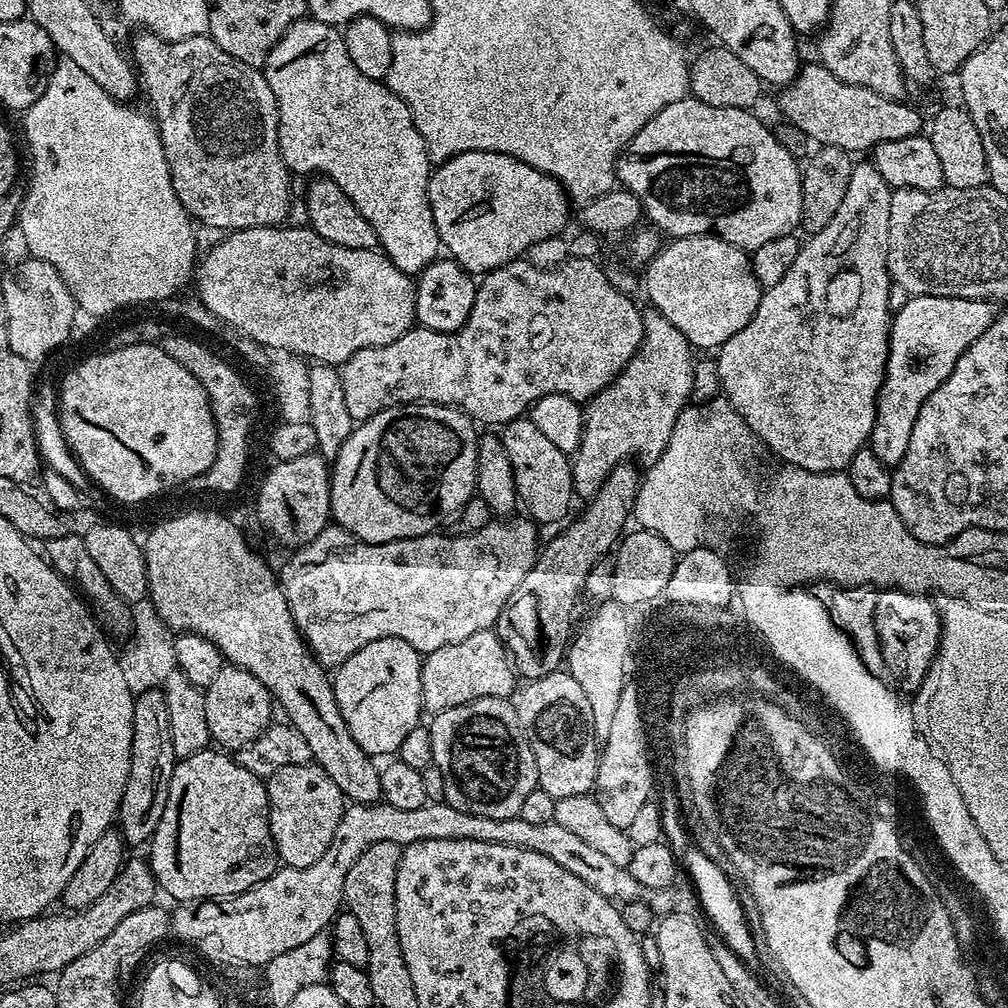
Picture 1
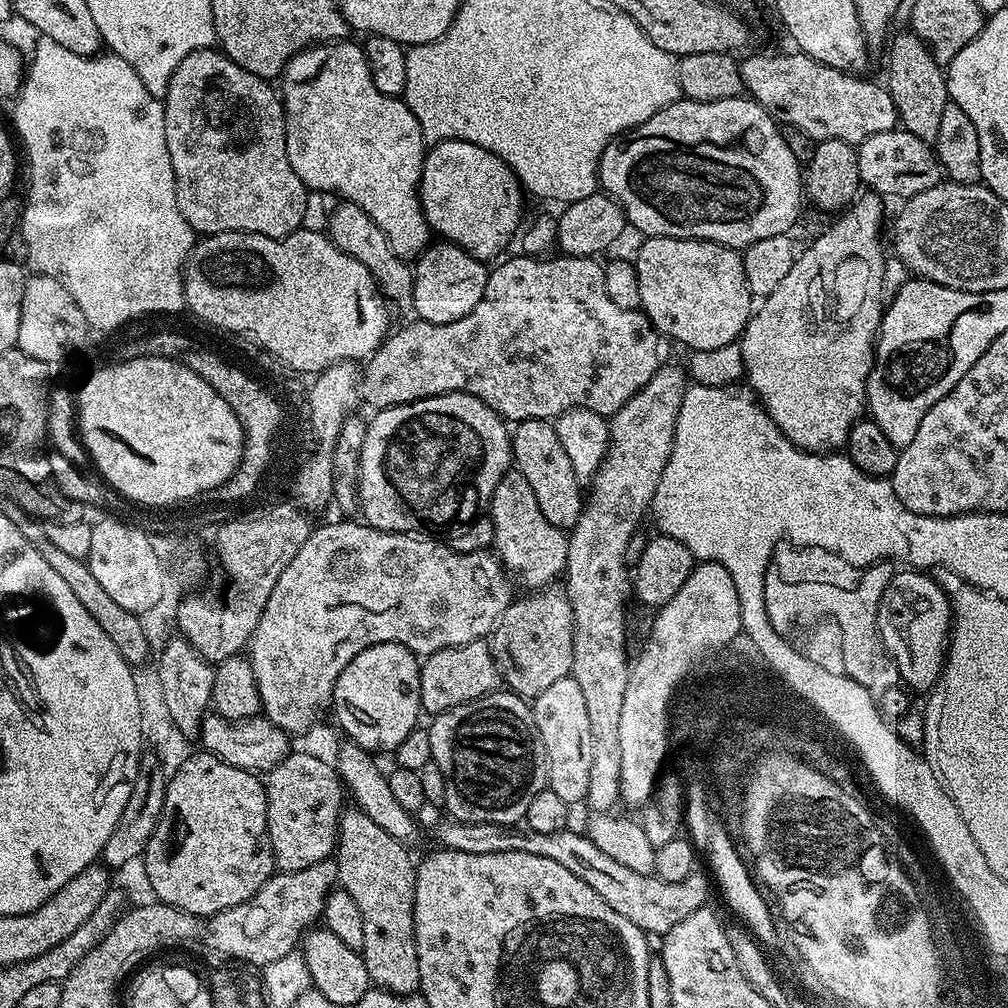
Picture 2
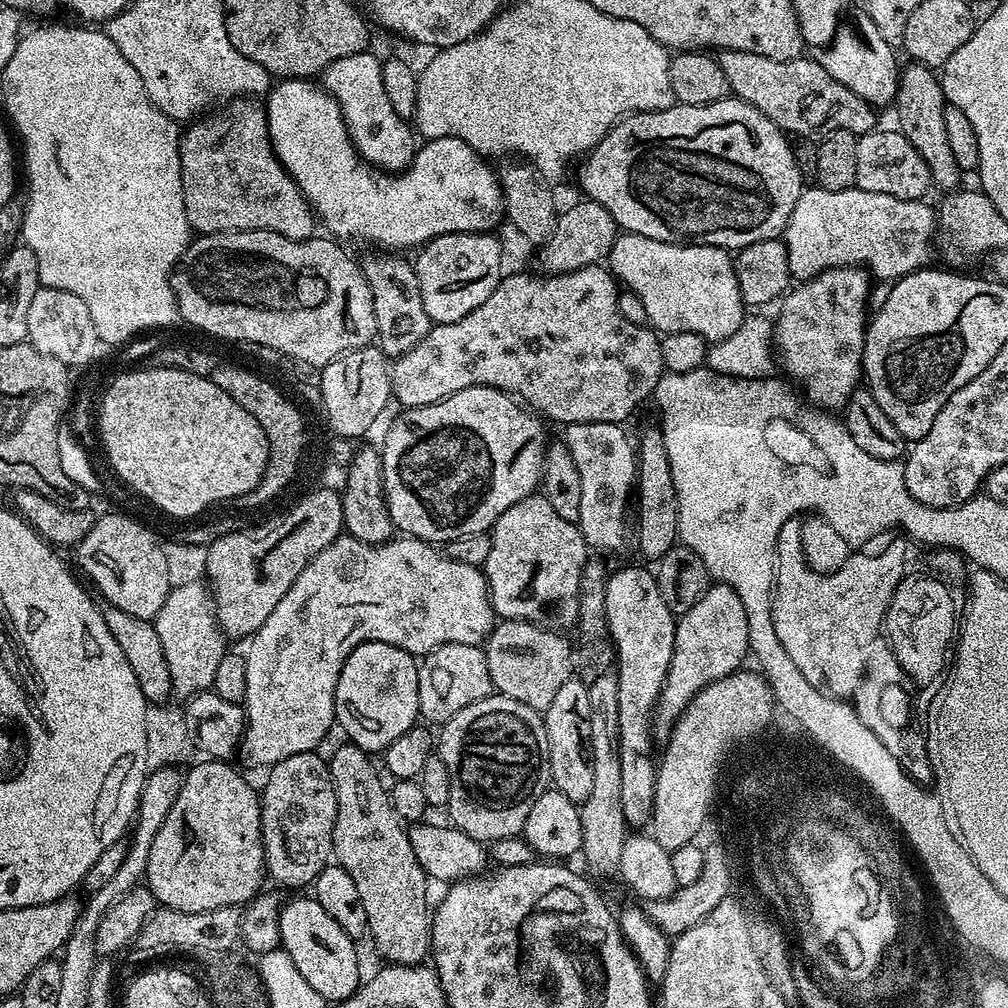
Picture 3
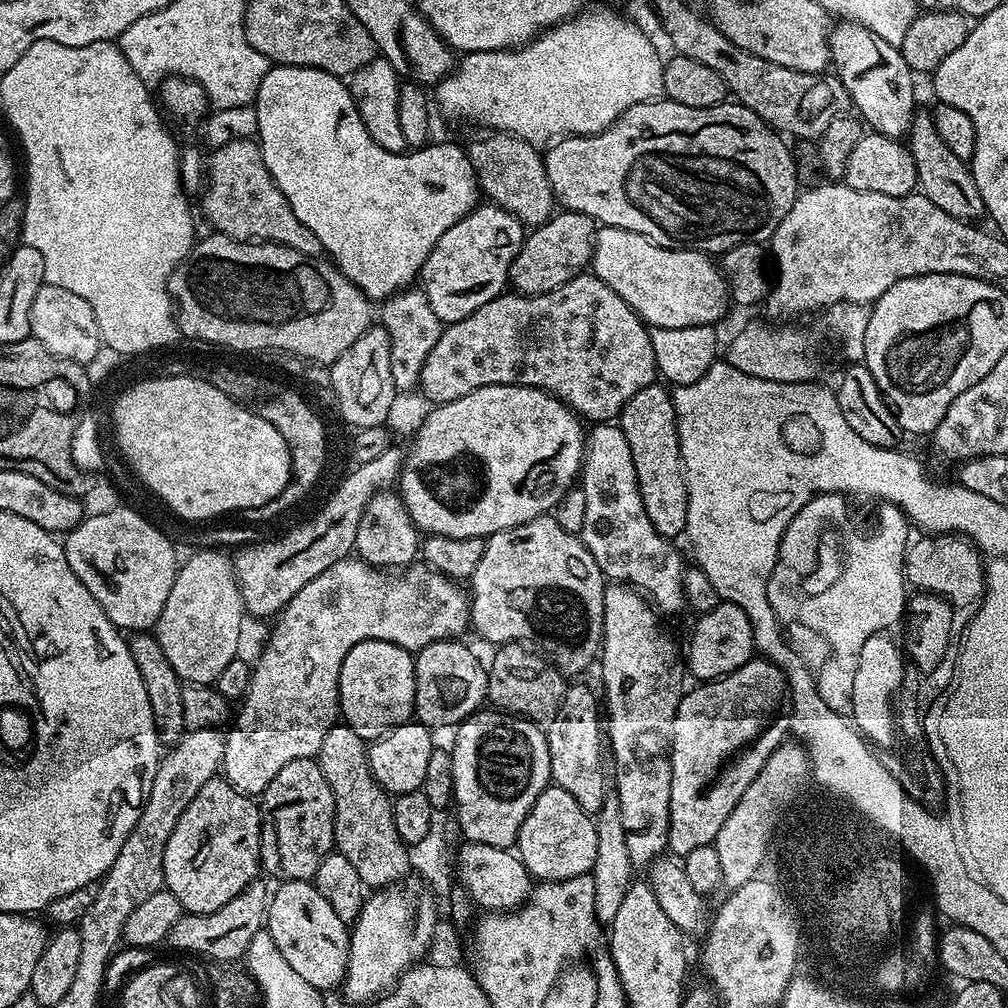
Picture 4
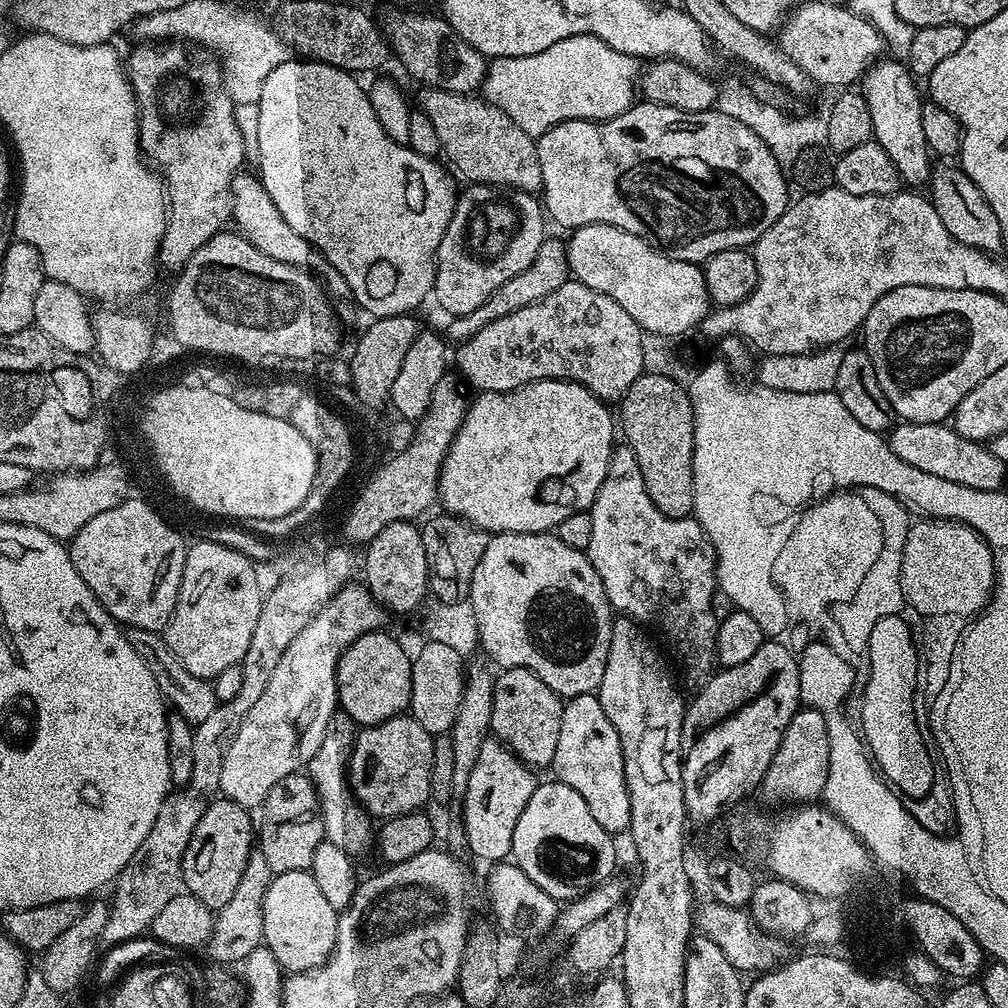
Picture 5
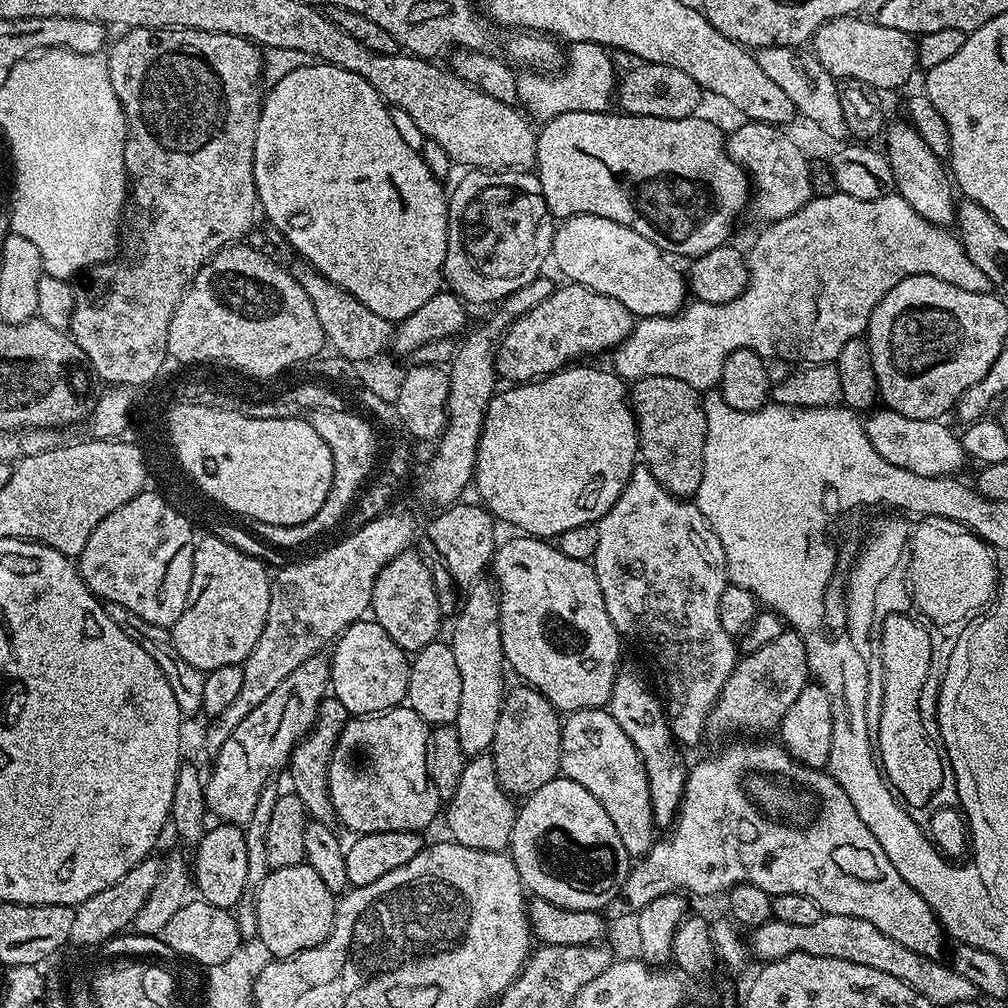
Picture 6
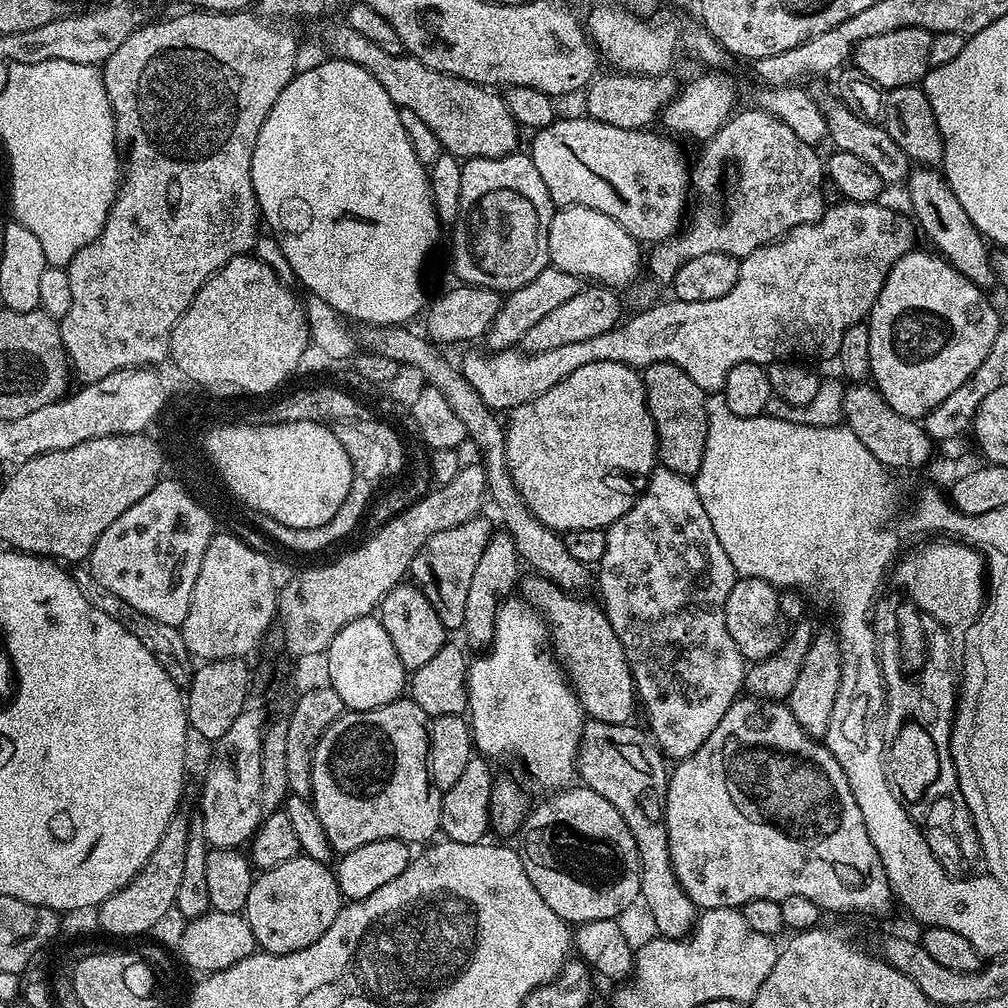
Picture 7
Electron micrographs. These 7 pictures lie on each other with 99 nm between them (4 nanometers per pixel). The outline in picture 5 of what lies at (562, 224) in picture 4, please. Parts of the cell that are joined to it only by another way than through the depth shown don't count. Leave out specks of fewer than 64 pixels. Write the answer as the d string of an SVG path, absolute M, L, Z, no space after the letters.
M545 239L538 254L534 254L534 262L530 262L530 266L526 266L526 270L522 270L522 274L518 274L510 282L498 286L498 290L494 290L492 297L482 306L478 306L478 310L470 310L470 314L453 316L447 321L449 323L448 332L446 331L447 339L456 340L455 342L468 340L474 334L478 334L478 330L482 330L482 326L490 326L490 322L494 322L498 318L506 318L506 314L514 314L514 310L522 310L522 306L530 306L534 302L546 298L546 294L554 294L554 290L558 290L558 286L562 286L568 279L570 279L570 273L565 241L563 239Z

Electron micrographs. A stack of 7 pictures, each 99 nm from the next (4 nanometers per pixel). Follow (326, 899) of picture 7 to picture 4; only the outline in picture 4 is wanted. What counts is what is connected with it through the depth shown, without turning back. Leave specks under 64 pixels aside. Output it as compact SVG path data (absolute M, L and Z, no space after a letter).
M286 880L279 887L277 892L275 889L271 893L266 917L266 929L274 938L279 953L310 986L319 990L339 989L348 969L349 925L344 924L338 914L334 914L330 902L318 894L315 883Z

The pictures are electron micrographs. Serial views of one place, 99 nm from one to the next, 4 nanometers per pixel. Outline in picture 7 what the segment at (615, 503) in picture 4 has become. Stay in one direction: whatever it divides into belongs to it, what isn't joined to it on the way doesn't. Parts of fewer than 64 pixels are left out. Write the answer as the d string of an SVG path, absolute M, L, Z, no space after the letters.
M658 466L650 474L648 485L644 492L622 514L622 518L615 520L606 530L606 554L602 554L598 565L598 584L600 580L600 596L602 607L608 616L610 626L614 626L614 634L618 634L618 642L622 642L622 650L626 654L628 664L632 668L632 678L636 682L636 694L639 703L644 708L644 716L648 719L647 731L650 733L655 745L664 753L669 761L679 762L690 758L710 738L714 726L722 722L722 714L726 714L728 707L741 695L744 688L744 674L746 661L738 646L734 644L728 629L726 628L726 600L730 590L738 579L730 558L726 558L726 550L722 550L722 542L718 542L718 534L714 534L714 526L710 526L710 518L706 515L706 506L702 506L702 498L698 498L698 490L695 483L687 475L675 473L663 466Z

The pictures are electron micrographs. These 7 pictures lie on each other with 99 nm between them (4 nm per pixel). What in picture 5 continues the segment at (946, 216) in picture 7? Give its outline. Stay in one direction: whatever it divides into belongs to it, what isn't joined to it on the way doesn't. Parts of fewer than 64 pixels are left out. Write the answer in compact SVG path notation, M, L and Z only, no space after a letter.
M893 58L881 59L862 77L866 106L870 106L872 140L890 154L890 162L894 162L901 181L908 186L927 185L934 167L934 156L928 150L926 134L922 131L922 97L915 83L917 81L907 67Z

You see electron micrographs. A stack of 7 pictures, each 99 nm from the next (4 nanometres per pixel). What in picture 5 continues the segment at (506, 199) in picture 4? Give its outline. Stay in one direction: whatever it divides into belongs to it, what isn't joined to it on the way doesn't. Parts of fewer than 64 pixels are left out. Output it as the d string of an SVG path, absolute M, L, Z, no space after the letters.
M429 88L423 94L422 110L430 122L434 122L443 159L457 173L460 171L465 181L494 184L497 188L515 188L517 192L536 194L541 191L542 166L538 162L536 140L526 134L526 130L522 130L510 114L498 110L498 106L476 94L463 96L437 88Z

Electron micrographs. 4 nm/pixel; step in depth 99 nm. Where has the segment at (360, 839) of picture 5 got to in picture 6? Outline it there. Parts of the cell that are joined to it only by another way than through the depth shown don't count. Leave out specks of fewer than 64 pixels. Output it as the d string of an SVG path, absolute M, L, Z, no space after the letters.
M331 694L325 696L318 706L316 721L312 724L311 730L296 745L286 765L286 773L288 772L289 778L292 779L291 791L302 802L302 806L308 811L309 817L318 824L332 826L338 820L328 789L328 763L334 754L338 734L342 734L342 730L349 719L350 714L346 710L346 706L342 706L342 702L338 702L336 696Z

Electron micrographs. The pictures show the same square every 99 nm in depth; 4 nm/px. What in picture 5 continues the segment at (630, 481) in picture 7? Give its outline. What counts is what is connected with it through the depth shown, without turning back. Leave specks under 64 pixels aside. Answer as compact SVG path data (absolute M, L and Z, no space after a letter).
M539 380L516 388L512 392L482 392L468 405L468 413L452 440L450 450L440 466L438 500L445 513L457 516L475 528L483 528L489 534L497 532L550 532L576 512L588 512L596 500L598 490L608 473L612 461L612 449L618 444L618 424L607 403L598 399L591 390L573 380Z

